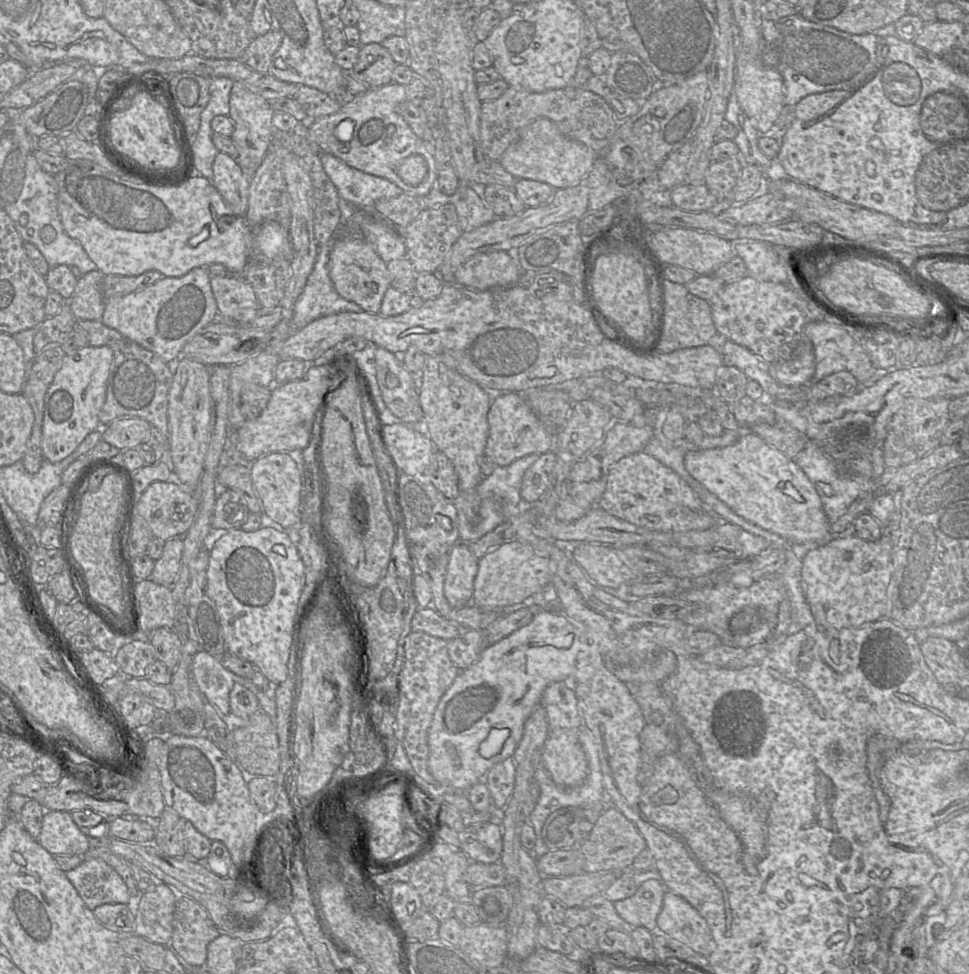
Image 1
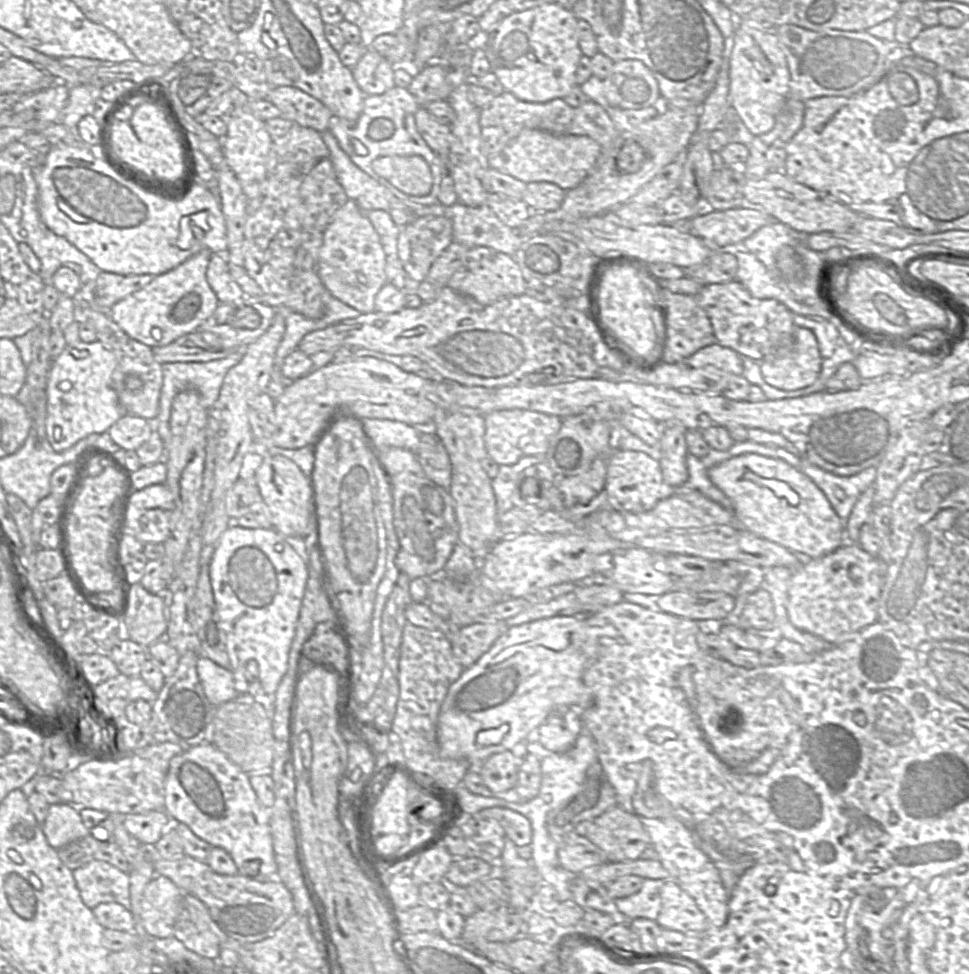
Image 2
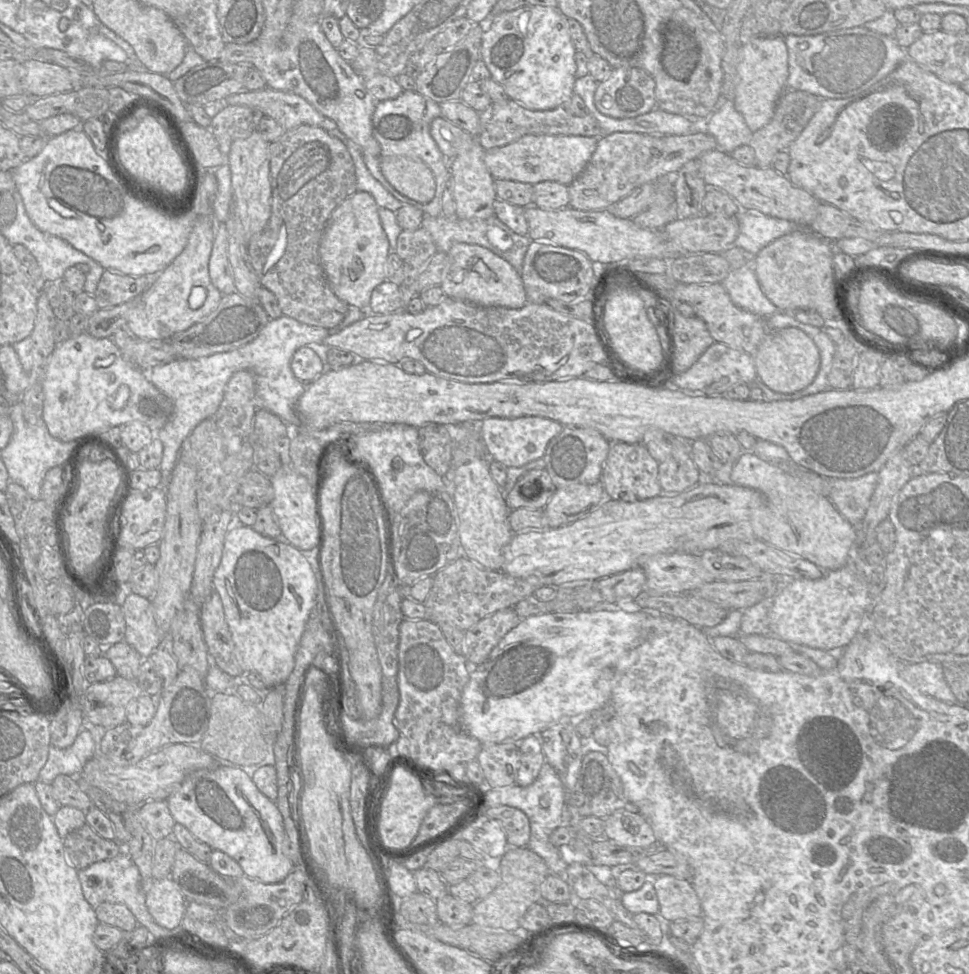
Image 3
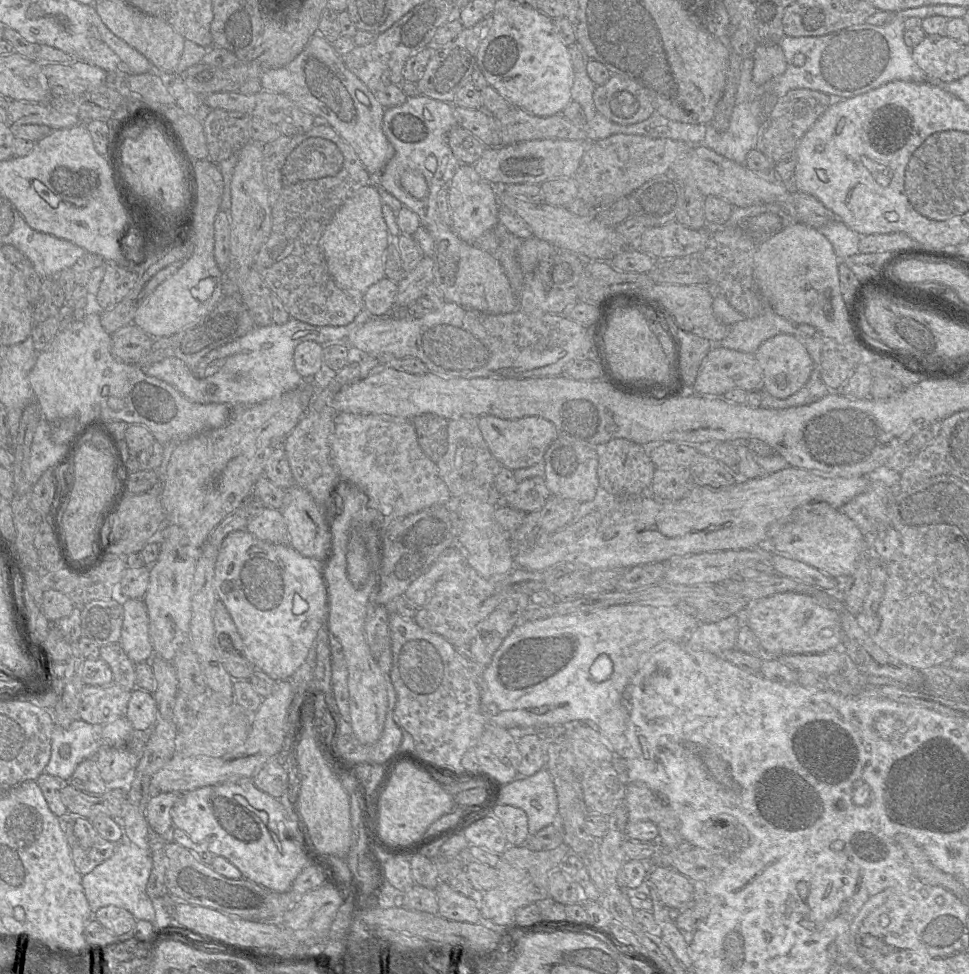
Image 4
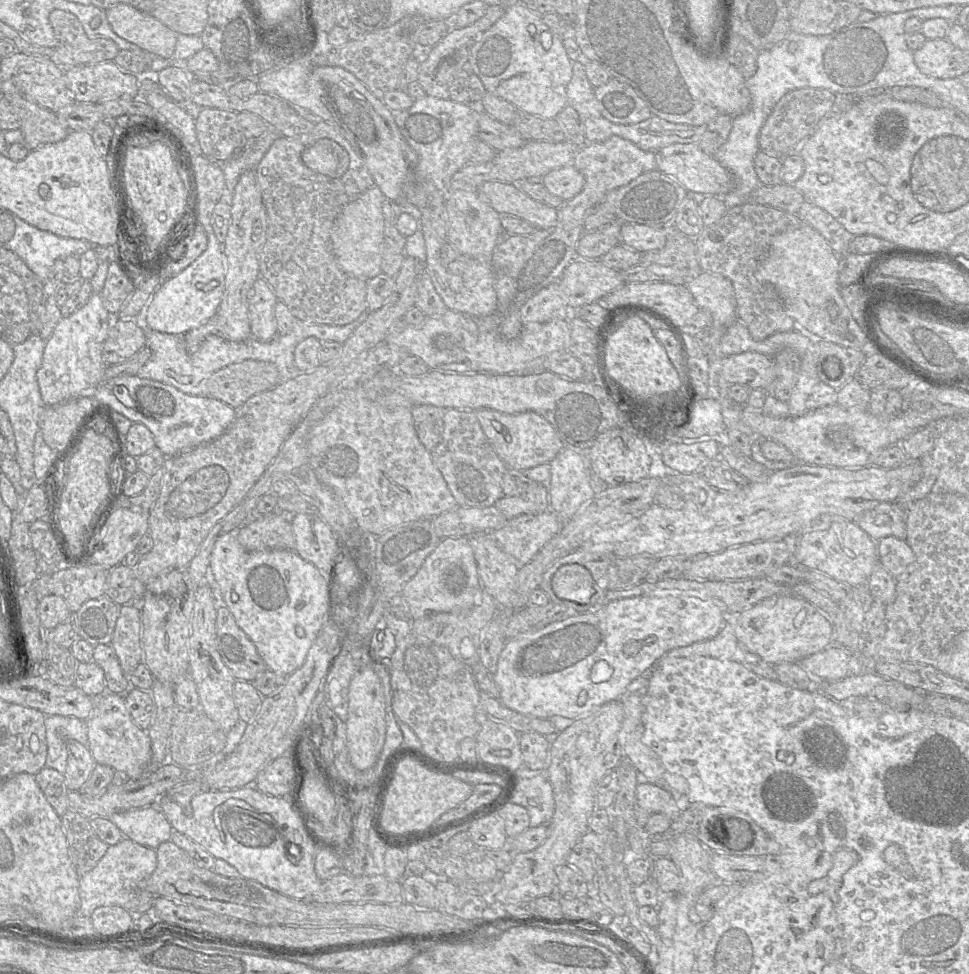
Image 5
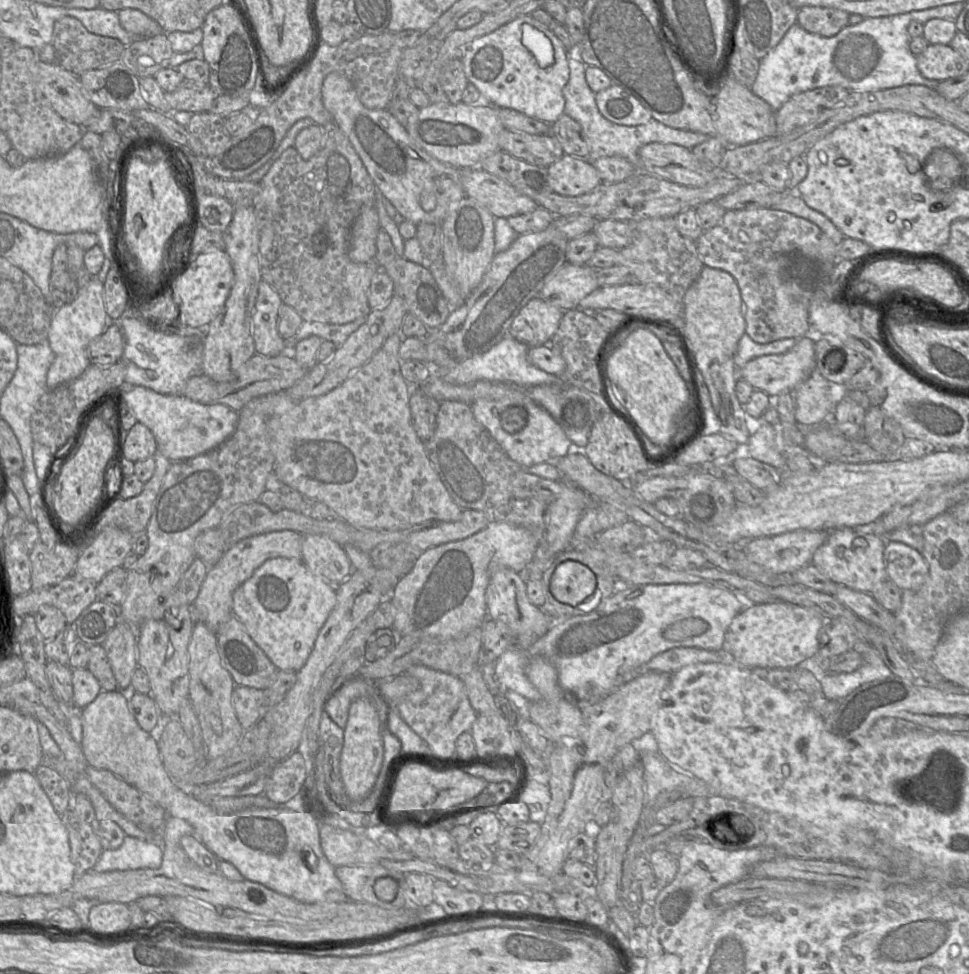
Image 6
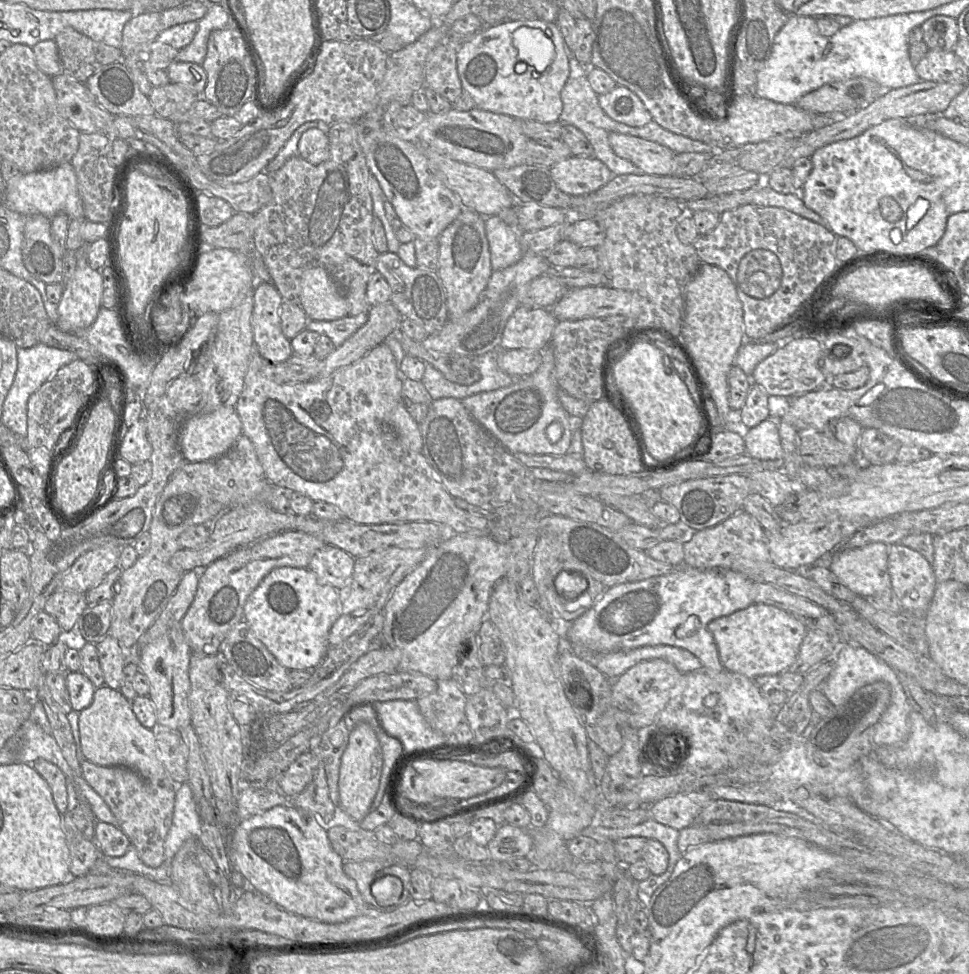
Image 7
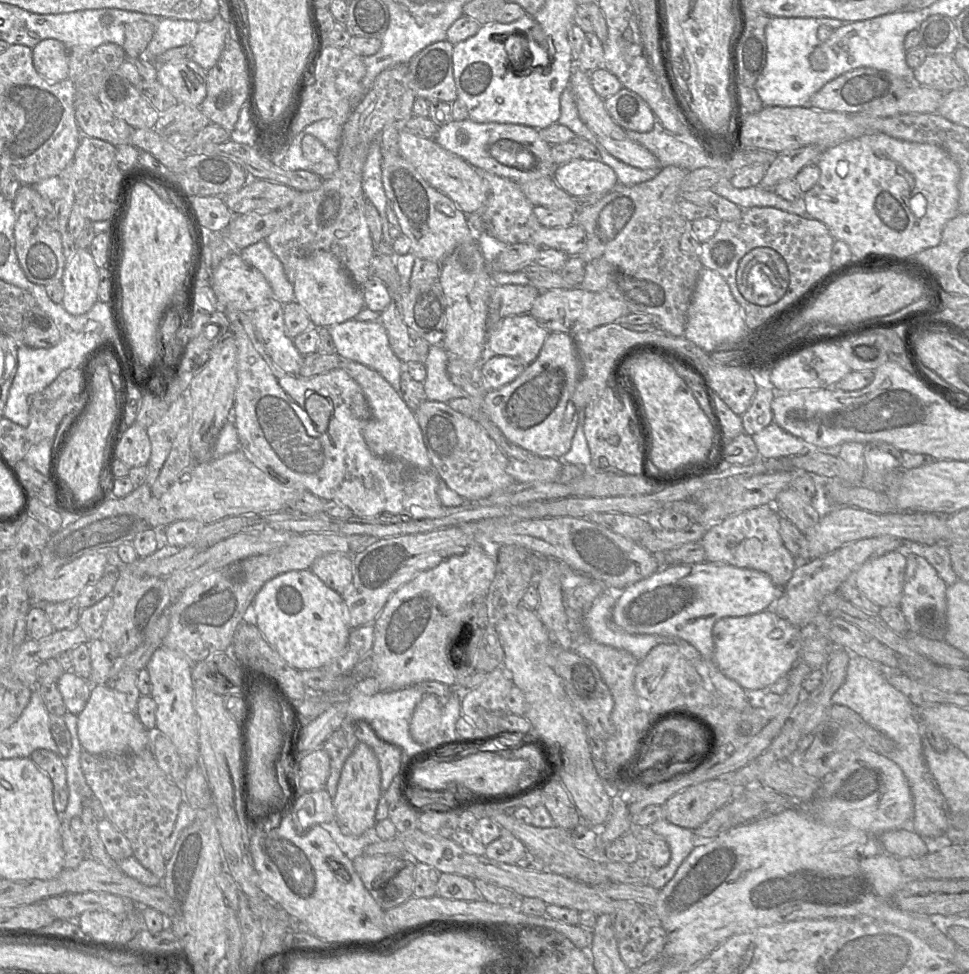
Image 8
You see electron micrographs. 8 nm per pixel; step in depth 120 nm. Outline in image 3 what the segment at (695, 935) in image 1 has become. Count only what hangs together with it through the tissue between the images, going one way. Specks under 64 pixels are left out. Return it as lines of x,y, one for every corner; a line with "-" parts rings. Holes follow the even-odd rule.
671,875
651,877
659,903
659,917
670,923
677,920
702,917
702,909
689,880

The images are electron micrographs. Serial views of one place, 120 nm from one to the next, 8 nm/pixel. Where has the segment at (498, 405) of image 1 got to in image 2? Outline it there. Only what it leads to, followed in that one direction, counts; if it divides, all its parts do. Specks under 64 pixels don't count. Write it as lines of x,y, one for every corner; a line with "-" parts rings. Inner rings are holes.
511,409
485,415
485,447
498,465
513,465
527,456
546,455
552,438
561,428
562,418
541,412

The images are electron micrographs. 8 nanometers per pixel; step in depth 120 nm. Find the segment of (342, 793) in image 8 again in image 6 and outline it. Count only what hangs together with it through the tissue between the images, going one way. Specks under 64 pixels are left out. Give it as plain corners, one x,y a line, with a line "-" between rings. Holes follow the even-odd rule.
357,698
349,708
340,755
341,779
351,800
362,801
368,797
379,775
383,756
384,744
377,710
367,698

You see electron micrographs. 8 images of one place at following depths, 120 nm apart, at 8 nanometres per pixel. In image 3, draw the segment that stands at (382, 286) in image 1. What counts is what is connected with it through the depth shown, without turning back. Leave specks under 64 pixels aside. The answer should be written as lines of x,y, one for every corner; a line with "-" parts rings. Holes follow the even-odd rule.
357,191
333,211
319,245
319,258
330,289
338,299
360,310
368,310
373,290
386,281
389,241
378,210
371,194

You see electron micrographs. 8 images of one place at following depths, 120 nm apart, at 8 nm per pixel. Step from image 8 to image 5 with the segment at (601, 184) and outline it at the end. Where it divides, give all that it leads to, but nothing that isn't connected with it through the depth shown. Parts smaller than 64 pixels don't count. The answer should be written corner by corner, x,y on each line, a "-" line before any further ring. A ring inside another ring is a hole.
570,164
546,173
541,182
551,194
568,201
583,190
585,178

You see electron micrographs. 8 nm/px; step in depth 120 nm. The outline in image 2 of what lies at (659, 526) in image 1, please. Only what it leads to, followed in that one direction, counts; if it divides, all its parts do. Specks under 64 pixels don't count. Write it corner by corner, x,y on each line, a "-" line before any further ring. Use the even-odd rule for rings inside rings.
620,449
608,458
606,491
607,507
638,514
652,510
659,501
676,494
678,489
664,481
659,461
644,452

